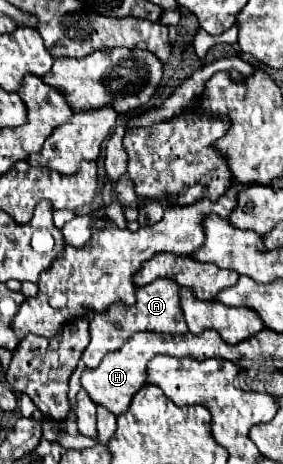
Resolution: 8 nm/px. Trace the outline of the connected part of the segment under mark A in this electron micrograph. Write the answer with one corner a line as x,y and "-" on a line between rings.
156,279
154,283
140,287
136,291
136,303
132,307
126,305
112,305
106,313
94,315
90,321
90,345
88,351
98,351
98,353
110,353
116,351
126,339
130,339
132,333
136,331
154,331
154,333
186,333
186,321
180,309
180,299
178,299
180,287
170,281
170,279

